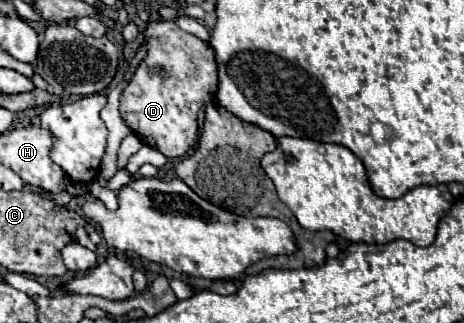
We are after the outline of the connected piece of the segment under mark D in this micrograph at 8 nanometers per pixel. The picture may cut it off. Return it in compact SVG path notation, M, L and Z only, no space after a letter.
M175 21L147 23L141 45L145 45L147 55L135 69L133 79L125 85L125 91L119 103L121 119L145 145L161 151L165 157L169 159L185 157L189 149L193 147L197 133L199 133L197 113L217 93L217 65L213 61L215 57L213 47L209 43L203 43L201 39L195 39L195 35L187 35L185 31L181 31Z

